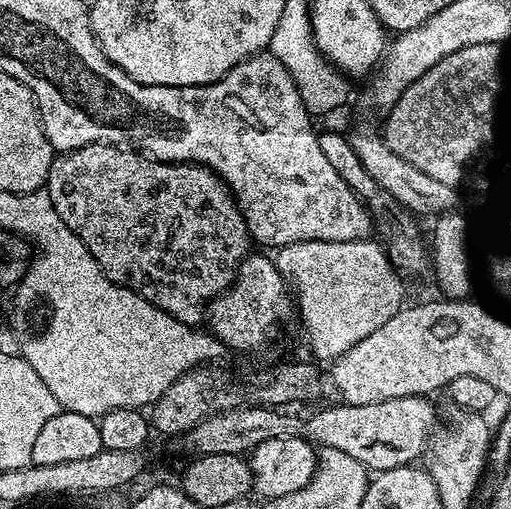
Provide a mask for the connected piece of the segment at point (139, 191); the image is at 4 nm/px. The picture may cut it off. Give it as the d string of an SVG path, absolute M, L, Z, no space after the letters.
M93 143L92 145L84 145L75 151L55 154L46 178L45 190L49 191L52 197L52 205L61 208L64 225L68 225L68 229L72 229L72 233L76 233L76 237L80 237L80 241L84 241L88 253L92 253L92 257L98 262L100 269L113 283L119 283L122 287L135 291L140 297L144 297L144 301L156 305L176 321L187 323L193 328L197 328L201 324L198 323L201 319L203 322L207 318L210 304L233 284L234 276L238 274L238 266L242 264L252 247L252 240L246 228L242 211L238 208L238 202L234 200L229 187L222 182L219 175L209 171L207 167L199 167L196 163L159 163L157 159L147 159L145 155L139 155L134 151L125 151L118 145L114 145L111 151L106 151L106 155L102 155L102 151L98 151L98 143Z

